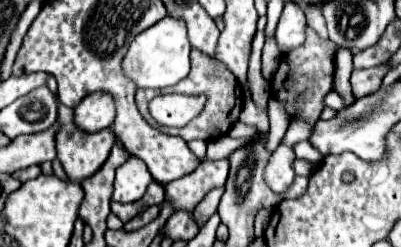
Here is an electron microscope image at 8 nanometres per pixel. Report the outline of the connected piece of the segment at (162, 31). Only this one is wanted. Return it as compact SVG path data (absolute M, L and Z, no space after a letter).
M166 16L156 26L140 32L130 44L122 68L128 78L134 80L138 88L164 88L178 84L190 70L190 42L186 38L186 28L182 18Z

